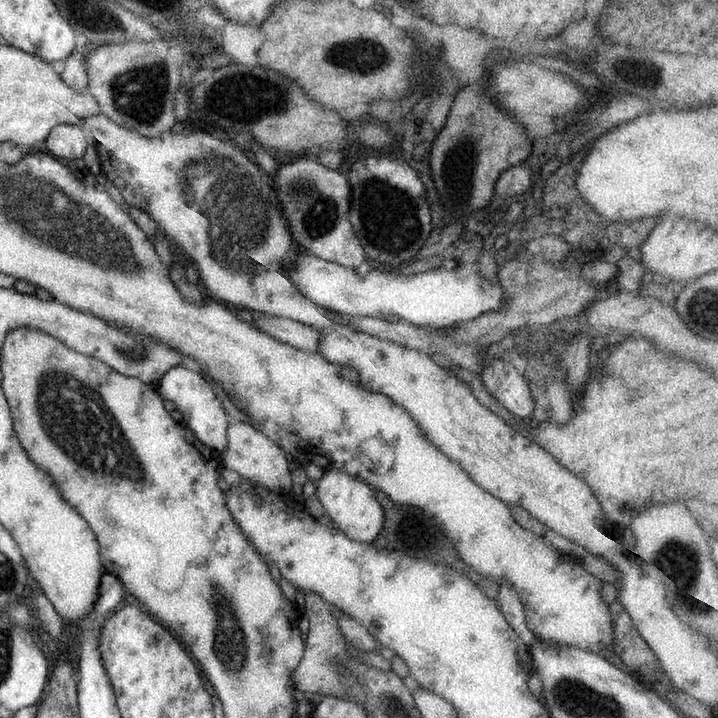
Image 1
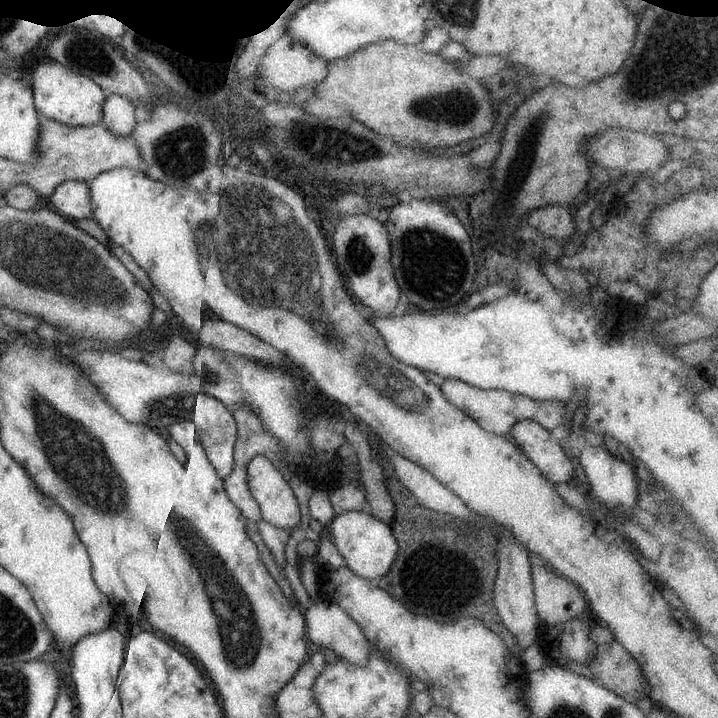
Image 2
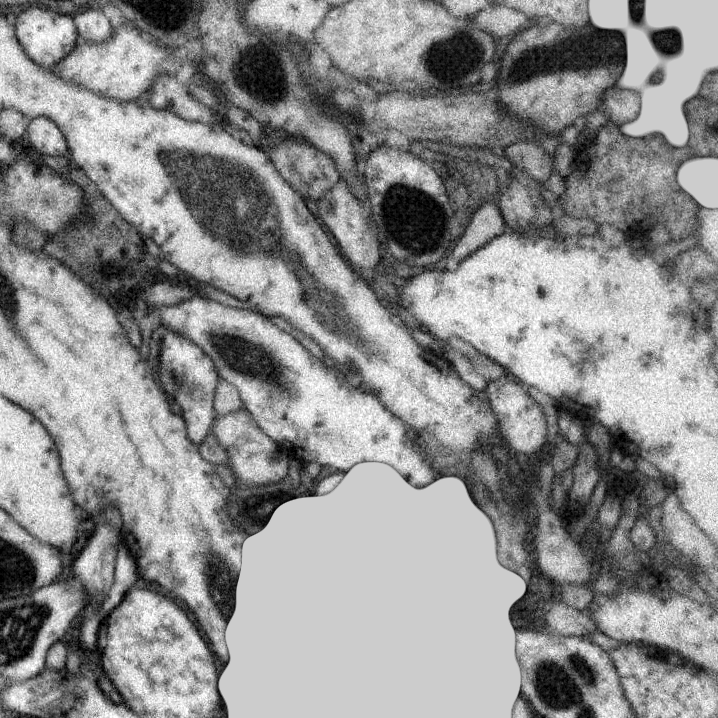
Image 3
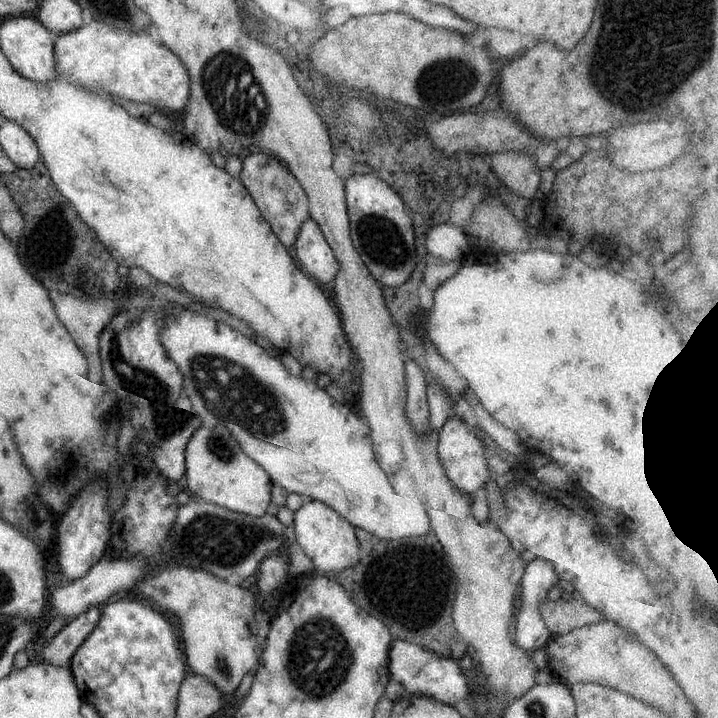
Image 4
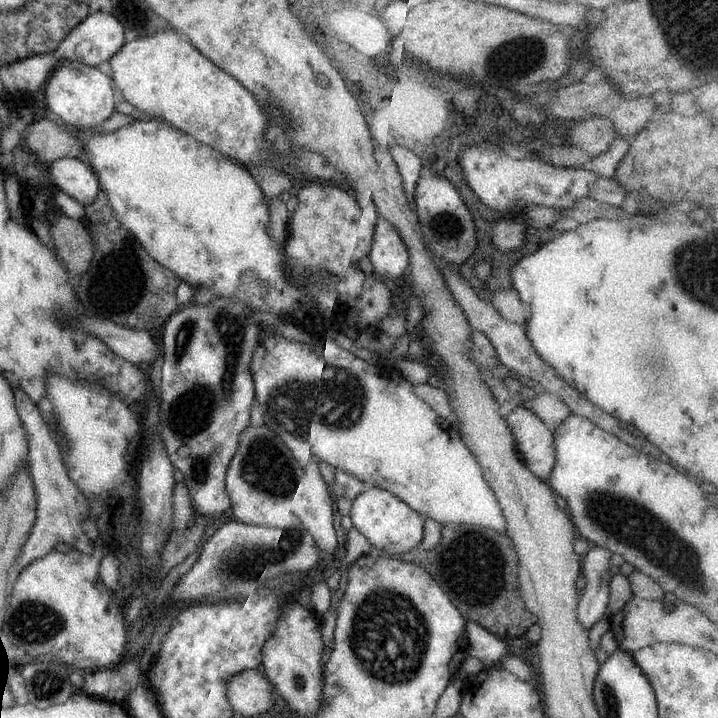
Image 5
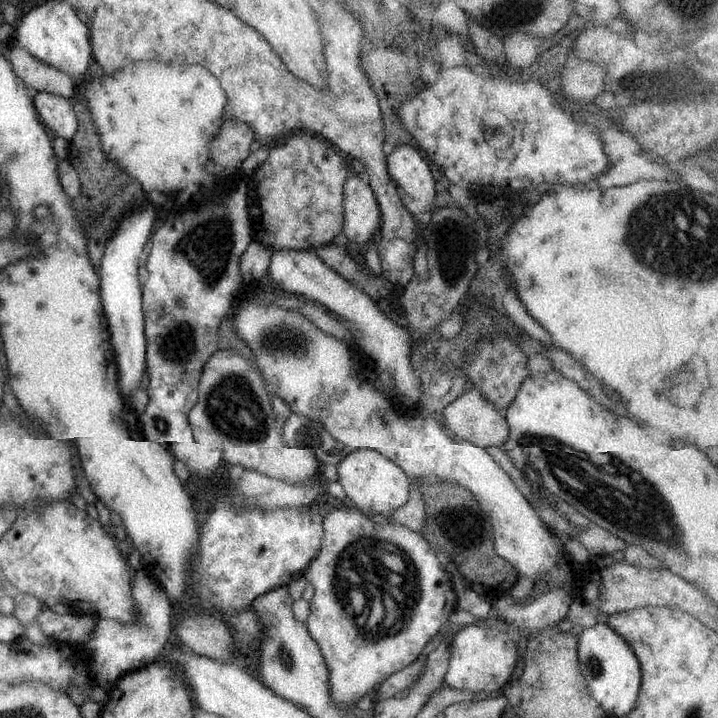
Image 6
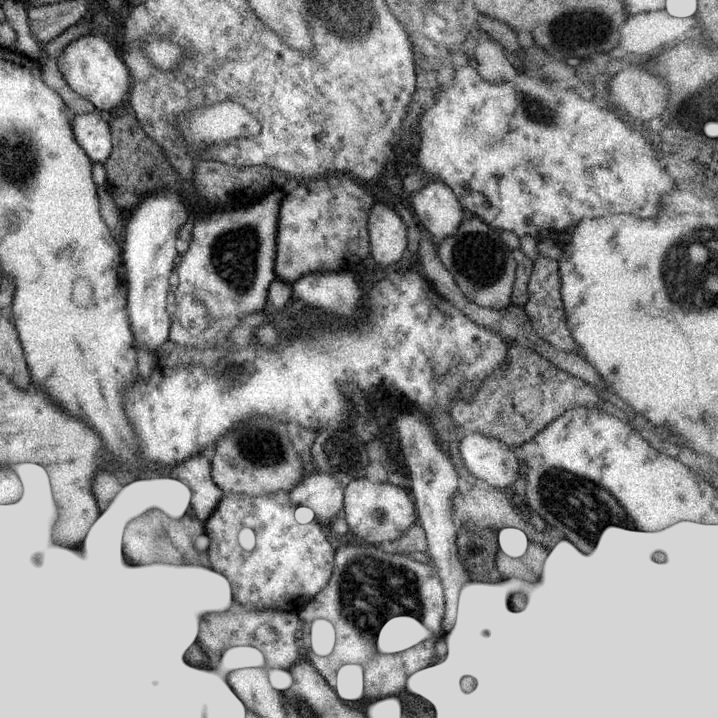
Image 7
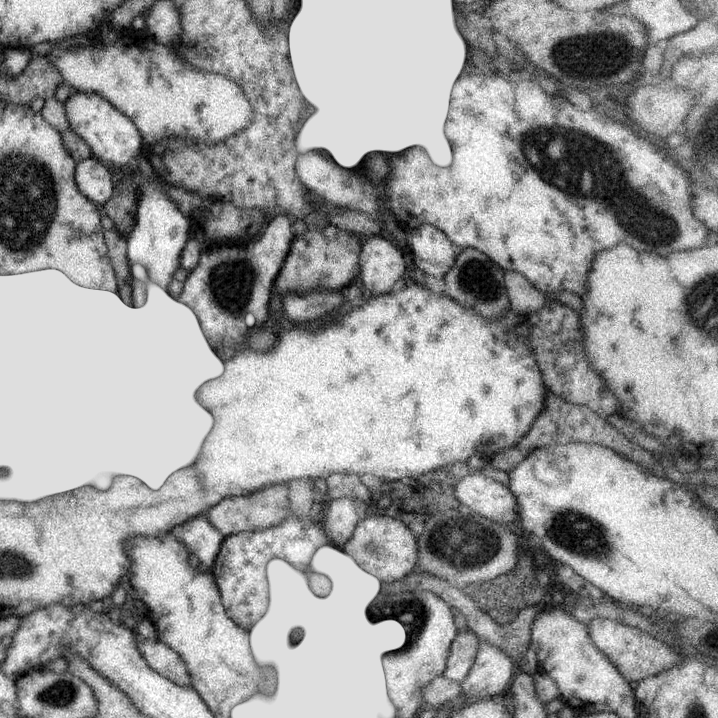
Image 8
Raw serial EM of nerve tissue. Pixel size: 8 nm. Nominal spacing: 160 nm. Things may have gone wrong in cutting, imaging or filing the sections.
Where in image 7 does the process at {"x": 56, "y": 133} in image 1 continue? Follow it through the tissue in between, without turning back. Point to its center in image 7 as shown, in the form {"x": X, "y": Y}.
{"x": 93, "y": 133}

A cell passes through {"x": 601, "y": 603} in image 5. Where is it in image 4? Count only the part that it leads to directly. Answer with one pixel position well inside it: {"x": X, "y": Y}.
{"x": 539, "y": 575}

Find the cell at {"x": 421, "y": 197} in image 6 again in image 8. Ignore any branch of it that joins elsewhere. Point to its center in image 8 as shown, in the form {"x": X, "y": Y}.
{"x": 432, "y": 252}

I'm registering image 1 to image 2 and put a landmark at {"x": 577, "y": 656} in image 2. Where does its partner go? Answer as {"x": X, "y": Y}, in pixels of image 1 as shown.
{"x": 571, "y": 621}

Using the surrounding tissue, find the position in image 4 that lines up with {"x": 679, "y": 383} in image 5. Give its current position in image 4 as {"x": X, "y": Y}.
{"x": 604, "y": 411}

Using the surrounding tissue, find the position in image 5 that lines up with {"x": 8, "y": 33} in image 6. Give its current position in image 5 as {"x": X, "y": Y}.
{"x": 32, "y": 103}

